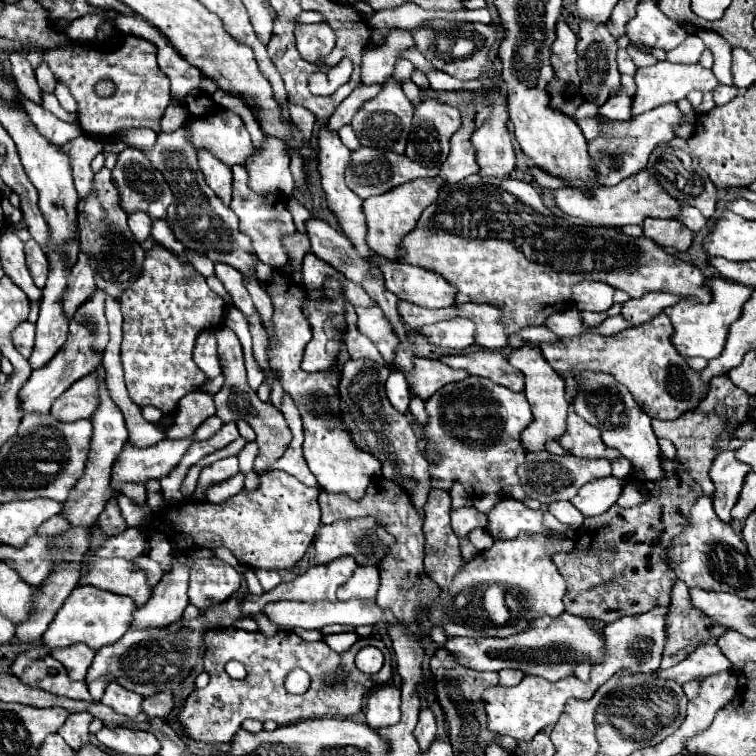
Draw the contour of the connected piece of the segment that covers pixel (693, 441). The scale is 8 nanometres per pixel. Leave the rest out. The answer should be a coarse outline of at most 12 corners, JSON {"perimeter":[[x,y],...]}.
{"perimeter":[[728,375],[710,381],[696,415],[652,419],[656,437],[712,495],[714,441],[746,421],[748,393]]}

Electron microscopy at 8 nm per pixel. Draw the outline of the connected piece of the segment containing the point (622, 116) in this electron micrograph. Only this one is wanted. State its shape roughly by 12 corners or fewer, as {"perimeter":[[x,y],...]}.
{"perimeter":[[618,87],[600,107],[608,119],[630,119],[632,99]]}

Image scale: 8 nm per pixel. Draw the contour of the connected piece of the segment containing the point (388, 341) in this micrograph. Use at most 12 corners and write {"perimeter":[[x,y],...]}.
{"perimeter":[[378,305],[356,307],[358,331],[392,363],[396,335]]}

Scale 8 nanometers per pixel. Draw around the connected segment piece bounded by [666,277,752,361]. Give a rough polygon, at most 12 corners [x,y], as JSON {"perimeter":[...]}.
{"perimeter":[[708,277],[710,303],[684,297],[666,315],[682,357],[724,351],[752,287]]}

